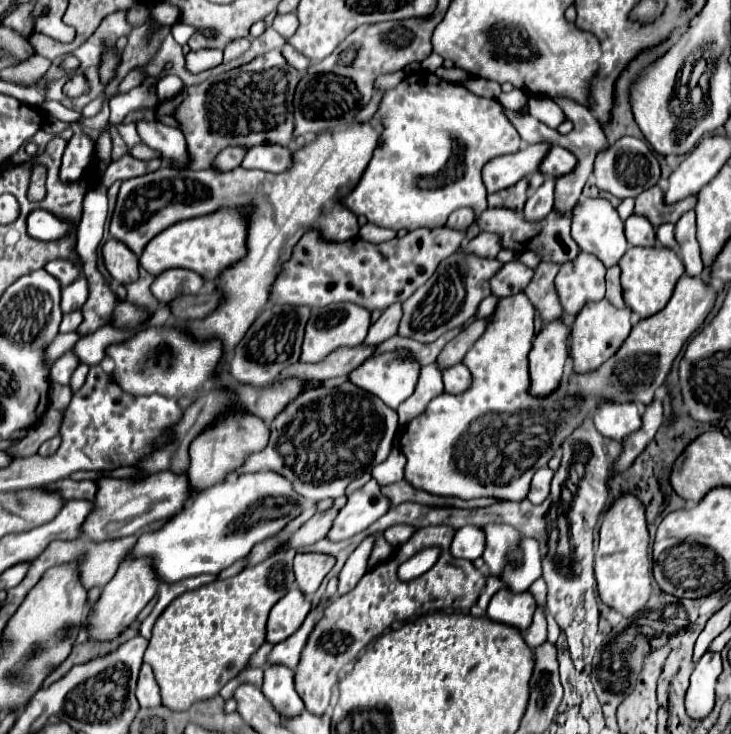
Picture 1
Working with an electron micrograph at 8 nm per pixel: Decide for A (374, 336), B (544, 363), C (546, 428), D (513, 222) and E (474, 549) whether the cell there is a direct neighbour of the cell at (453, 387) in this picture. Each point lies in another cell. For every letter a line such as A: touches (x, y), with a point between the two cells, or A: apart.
A: apart
B: apart
C: touches (470, 383)
D: apart
E: apart

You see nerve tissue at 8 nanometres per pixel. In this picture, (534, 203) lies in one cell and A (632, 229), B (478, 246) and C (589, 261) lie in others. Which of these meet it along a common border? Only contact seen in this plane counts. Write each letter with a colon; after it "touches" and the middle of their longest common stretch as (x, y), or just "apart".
A: apart
B: apart
C: apart

